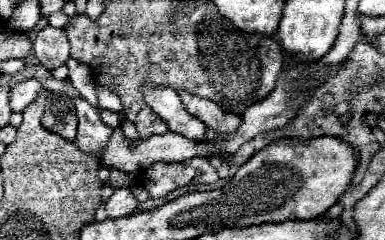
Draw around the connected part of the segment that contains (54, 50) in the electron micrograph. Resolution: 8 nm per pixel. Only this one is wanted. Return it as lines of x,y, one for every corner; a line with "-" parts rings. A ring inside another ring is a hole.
51,25
41,29
33,41
33,53
39,59
39,63
47,69
63,65
69,57
69,45
67,45
65,31
51,27

